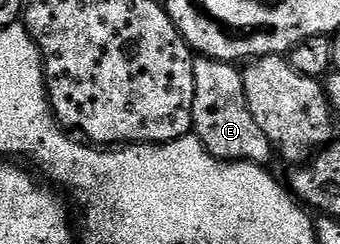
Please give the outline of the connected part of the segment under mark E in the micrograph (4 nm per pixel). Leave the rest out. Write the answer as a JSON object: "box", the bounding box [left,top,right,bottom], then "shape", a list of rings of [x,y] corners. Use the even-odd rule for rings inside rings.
{"box":[192,56,274,167],"shape":[[[203,56],[195,59],[192,128],[200,143],[215,158],[221,158],[224,162],[255,162],[258,166],[267,167],[268,161],[274,158],[270,140],[266,140],[266,132],[262,132],[262,128],[254,124],[254,116],[250,116],[244,75],[233,63]]]}

